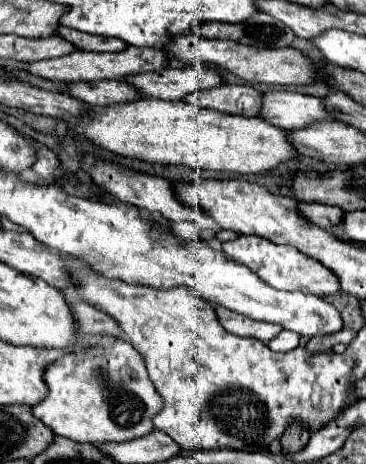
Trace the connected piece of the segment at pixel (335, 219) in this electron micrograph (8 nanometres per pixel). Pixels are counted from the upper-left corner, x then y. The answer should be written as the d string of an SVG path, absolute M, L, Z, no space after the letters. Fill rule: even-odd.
M299 203L299 209L313 225L319 225L323 229L331 229L331 227L339 225L345 217L343 209L327 207L327 205L319 205L319 203Z

